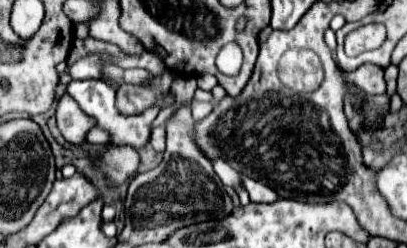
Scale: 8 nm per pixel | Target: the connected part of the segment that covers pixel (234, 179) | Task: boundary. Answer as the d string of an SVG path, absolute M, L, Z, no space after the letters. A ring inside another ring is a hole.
M214 159L214 171L216 171L216 175L222 179L222 183L224 183L224 185L230 185L232 189L242 187L240 173L238 173L238 171L234 171L230 165L226 165L222 159Z

